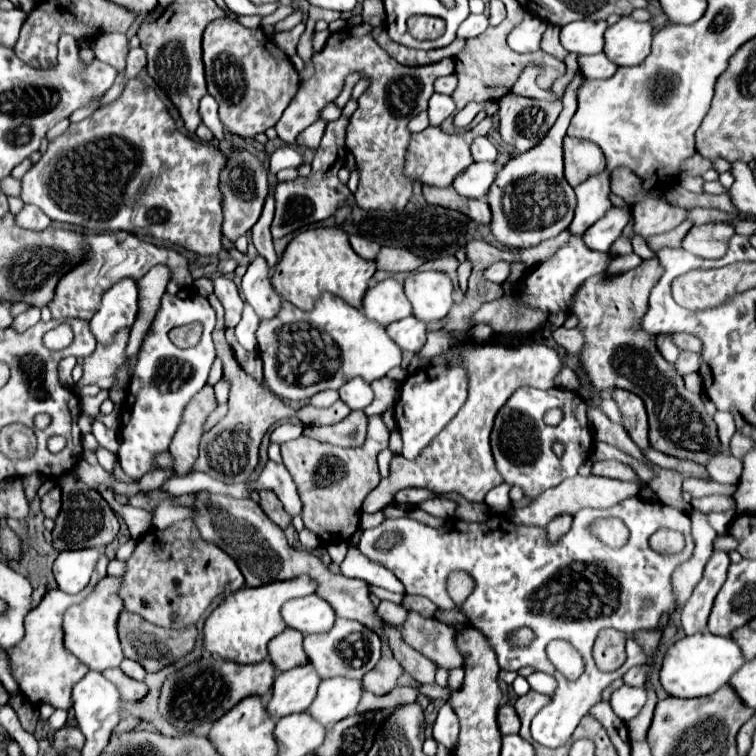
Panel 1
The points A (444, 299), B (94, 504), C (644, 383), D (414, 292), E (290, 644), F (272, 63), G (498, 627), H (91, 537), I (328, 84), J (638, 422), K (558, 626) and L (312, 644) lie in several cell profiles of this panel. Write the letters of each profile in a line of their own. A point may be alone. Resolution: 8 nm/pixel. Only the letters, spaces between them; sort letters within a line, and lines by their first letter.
A D
B H
C
E
F
G K
I
J
L

